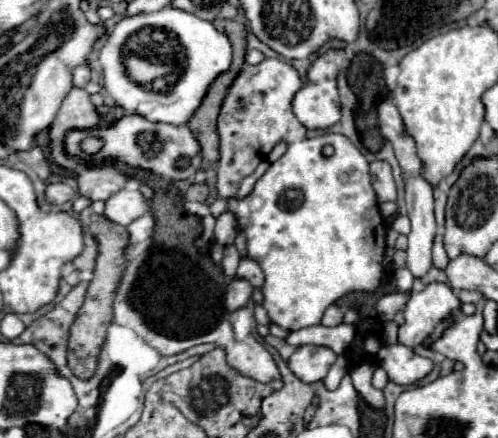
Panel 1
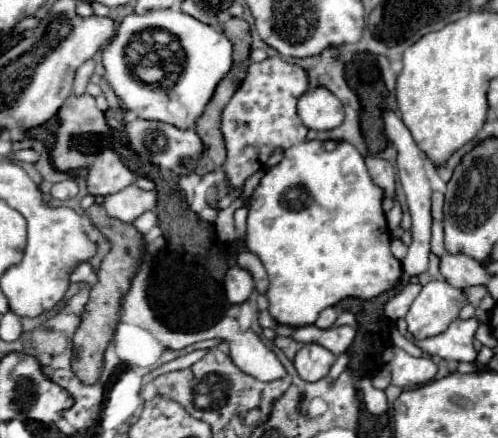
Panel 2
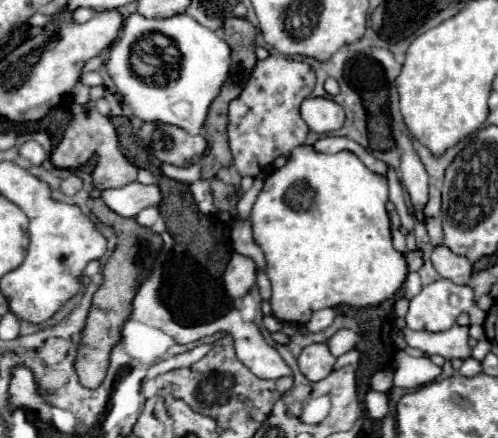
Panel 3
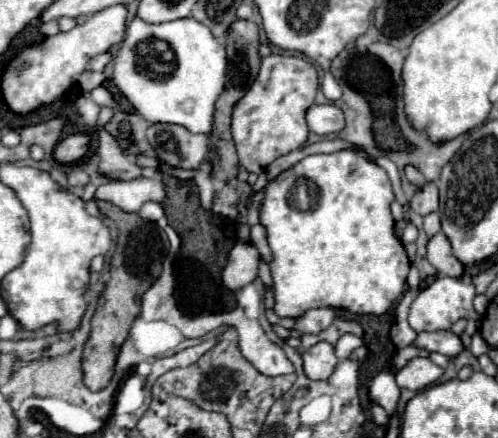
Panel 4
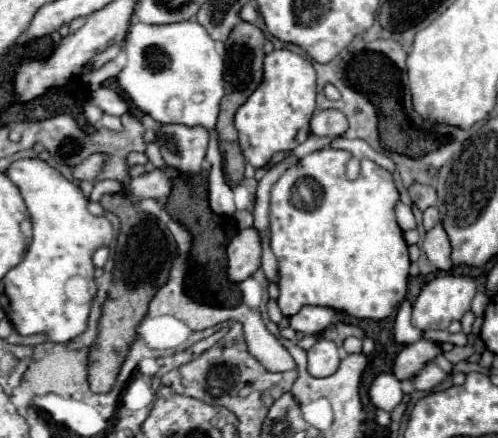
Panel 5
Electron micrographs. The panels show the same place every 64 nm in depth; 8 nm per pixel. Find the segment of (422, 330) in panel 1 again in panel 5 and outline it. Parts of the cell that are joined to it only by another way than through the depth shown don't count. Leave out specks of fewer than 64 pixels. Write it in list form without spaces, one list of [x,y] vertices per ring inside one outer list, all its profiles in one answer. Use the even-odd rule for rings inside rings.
[[[454,274],[436,276],[420,290],[416,304],[412,308],[412,324],[420,330],[446,330],[454,320],[460,320],[462,314],[470,310],[470,302],[476,292],[478,286],[468,276],[454,276]]]

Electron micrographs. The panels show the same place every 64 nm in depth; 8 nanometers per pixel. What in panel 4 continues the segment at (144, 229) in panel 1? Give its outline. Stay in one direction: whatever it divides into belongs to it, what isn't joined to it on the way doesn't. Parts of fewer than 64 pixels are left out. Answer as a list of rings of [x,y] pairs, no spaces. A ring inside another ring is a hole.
[[[148,202],[148,204],[144,204],[144,208],[138,214],[144,220],[158,220],[158,218],[164,216],[164,210],[162,210],[162,206],[158,202]]]

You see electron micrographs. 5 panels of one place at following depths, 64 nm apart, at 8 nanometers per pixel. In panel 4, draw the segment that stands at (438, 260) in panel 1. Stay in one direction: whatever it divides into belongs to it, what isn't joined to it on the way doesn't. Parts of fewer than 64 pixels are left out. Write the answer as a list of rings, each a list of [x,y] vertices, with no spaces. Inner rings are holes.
[[[432,212],[432,214],[424,216],[424,232],[426,232],[428,236],[432,236],[432,234],[438,232],[438,230],[440,230],[440,218],[438,218],[438,214]]]

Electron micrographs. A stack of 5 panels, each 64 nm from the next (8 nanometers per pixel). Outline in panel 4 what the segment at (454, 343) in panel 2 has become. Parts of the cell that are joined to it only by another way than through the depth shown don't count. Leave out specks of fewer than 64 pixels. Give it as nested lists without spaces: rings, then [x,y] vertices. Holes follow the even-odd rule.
[[[442,330],[442,332],[420,332],[418,338],[414,340],[416,346],[426,348],[430,352],[437,352],[447,357],[456,357],[462,352],[462,342],[456,334],[452,334],[450,330]]]

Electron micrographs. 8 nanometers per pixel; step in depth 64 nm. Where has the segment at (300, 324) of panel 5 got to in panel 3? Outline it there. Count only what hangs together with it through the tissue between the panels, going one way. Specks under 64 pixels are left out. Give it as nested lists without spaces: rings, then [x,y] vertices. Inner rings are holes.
[[[324,308],[324,310],[318,310],[318,312],[314,312],[312,314],[312,318],[302,326],[302,328],[306,328],[308,332],[322,332],[322,330],[326,330],[332,322],[334,322],[334,310],[332,308]]]

